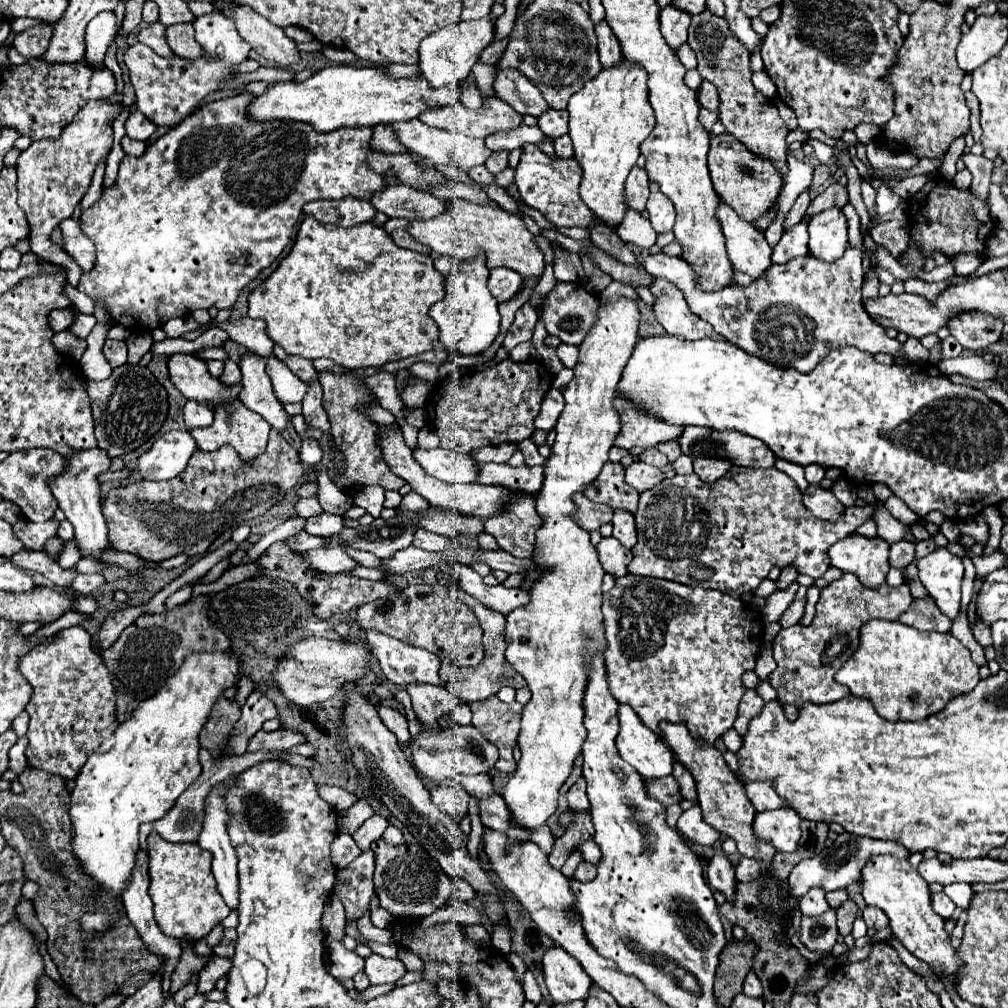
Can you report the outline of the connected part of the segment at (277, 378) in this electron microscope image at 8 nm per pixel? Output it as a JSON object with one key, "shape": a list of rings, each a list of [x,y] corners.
{"shape":[[[274,354],[264,358],[264,362],[266,362],[266,374],[272,380],[272,388],[274,388],[276,398],[282,404],[302,402],[308,392],[308,386],[302,380],[298,380],[298,376],[294,376],[290,372],[290,368],[286,368],[286,364],[282,360],[278,360]]]}

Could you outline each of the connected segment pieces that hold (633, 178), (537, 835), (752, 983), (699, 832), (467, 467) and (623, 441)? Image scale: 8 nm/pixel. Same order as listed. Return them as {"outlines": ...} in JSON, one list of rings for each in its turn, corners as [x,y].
{"outlines":[[[[634,166],[632,172],[628,174],[626,178],[626,204],[638,212],[642,212],[646,208],[646,200],[650,196],[650,190],[648,190],[648,176],[646,176],[646,170],[644,168],[638,168]]],[[[548,826],[526,830],[526,834],[528,834],[528,838],[530,838],[532,842],[536,842],[536,844],[542,848],[542,852],[546,852],[546,854],[550,854],[550,852],[552,852],[554,842],[556,842],[556,836],[552,834],[552,830],[550,830]]],[[[750,972],[750,976],[746,976],[746,980],[744,980],[742,994],[750,996],[750,998],[762,998],[762,992],[764,992],[764,988],[762,988],[760,980],[756,978],[756,974],[754,974],[754,972]]],[[[698,805],[680,814],[676,828],[682,832],[682,836],[686,840],[690,840],[694,844],[700,844],[700,846],[712,846],[720,837],[716,830],[704,822]]],[[[420,446],[412,448],[414,460],[434,478],[450,482],[450,484],[468,484],[474,482],[476,462],[468,454],[460,454],[456,450],[424,450]]],[[[622,398],[614,400],[614,408],[620,414],[620,424],[622,424],[614,444],[620,448],[626,448],[626,450],[630,450],[634,446],[652,448],[658,442],[678,438],[684,430],[684,428],[672,426],[672,424],[666,424],[654,416],[646,416],[644,412],[640,412],[638,408],[634,408],[630,402],[626,402]]]]}

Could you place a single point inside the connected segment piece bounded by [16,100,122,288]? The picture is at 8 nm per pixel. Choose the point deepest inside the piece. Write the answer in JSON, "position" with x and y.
{"position":[53,175]}

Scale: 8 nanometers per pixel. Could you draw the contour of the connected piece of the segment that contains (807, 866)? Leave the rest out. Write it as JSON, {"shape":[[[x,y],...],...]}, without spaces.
{"shape":[[[844,832],[844,834],[838,836],[838,840],[834,842],[834,846],[822,850],[814,858],[802,860],[800,864],[796,864],[792,868],[790,878],[788,878],[790,880],[790,898],[798,902],[806,892],[810,892],[810,888],[824,888],[826,892],[832,892],[832,890],[838,890],[838,888],[846,888],[852,882],[858,882],[862,866],[874,854],[892,854],[894,858],[902,860],[902,858],[908,856],[908,850],[902,848],[900,842],[876,840],[876,838],[868,838],[868,836],[858,836],[858,834]]]}

